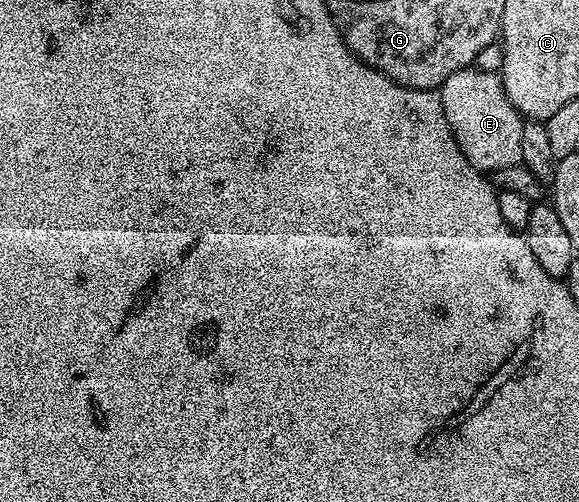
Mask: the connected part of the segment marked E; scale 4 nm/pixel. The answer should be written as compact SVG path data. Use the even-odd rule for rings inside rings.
M475 66L463 67L458 73L450 73L439 87L444 116L470 165L485 173L510 169L510 165L521 163L525 120L506 97L503 78L497 72L495 75L492 71L476 70Z

